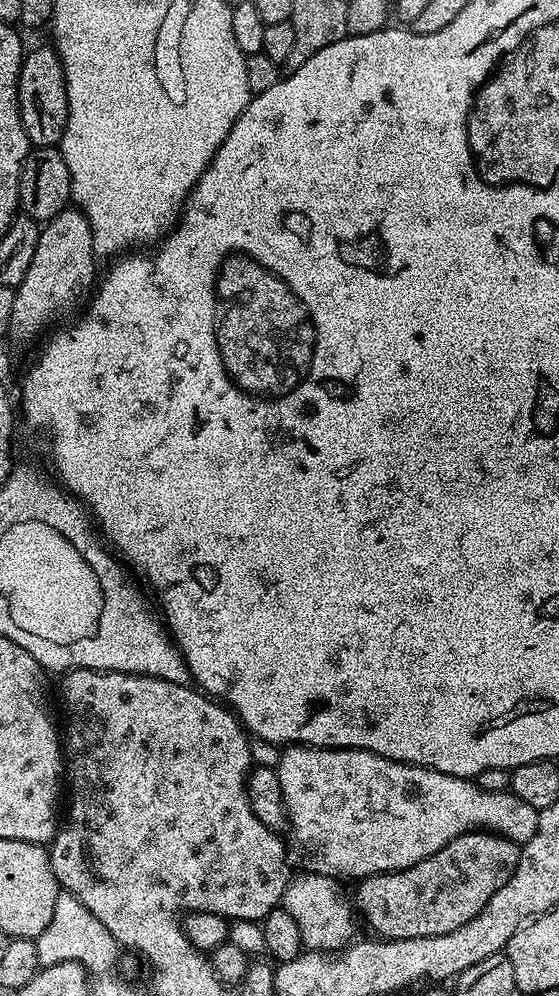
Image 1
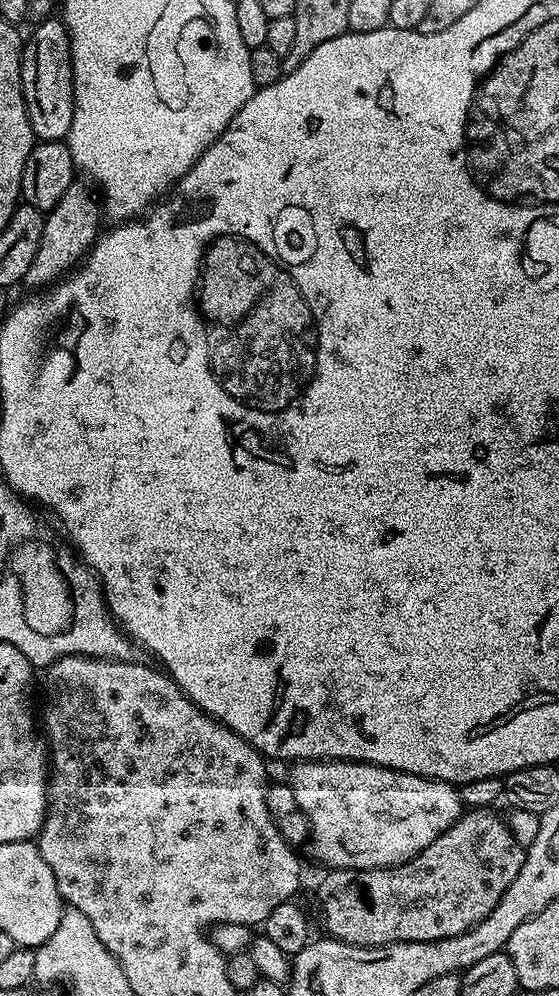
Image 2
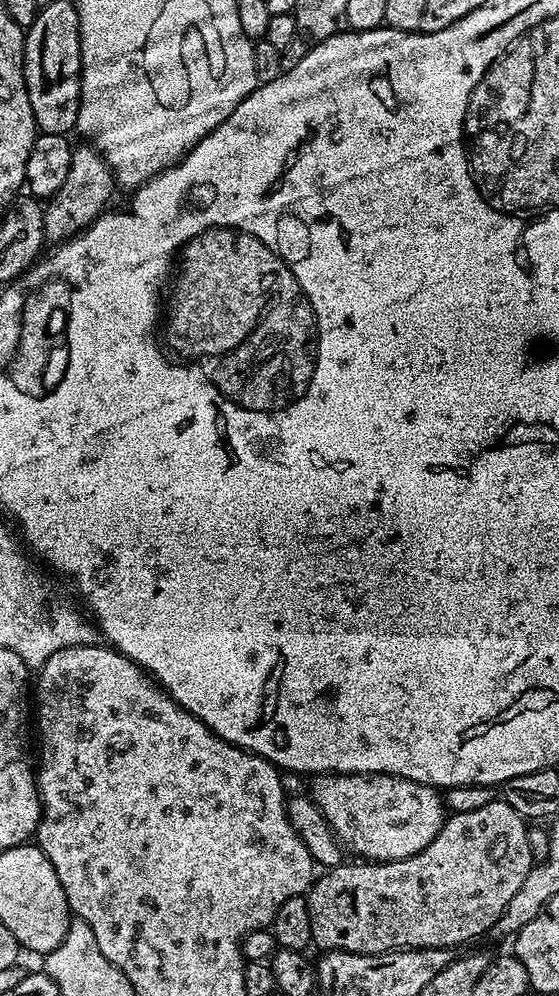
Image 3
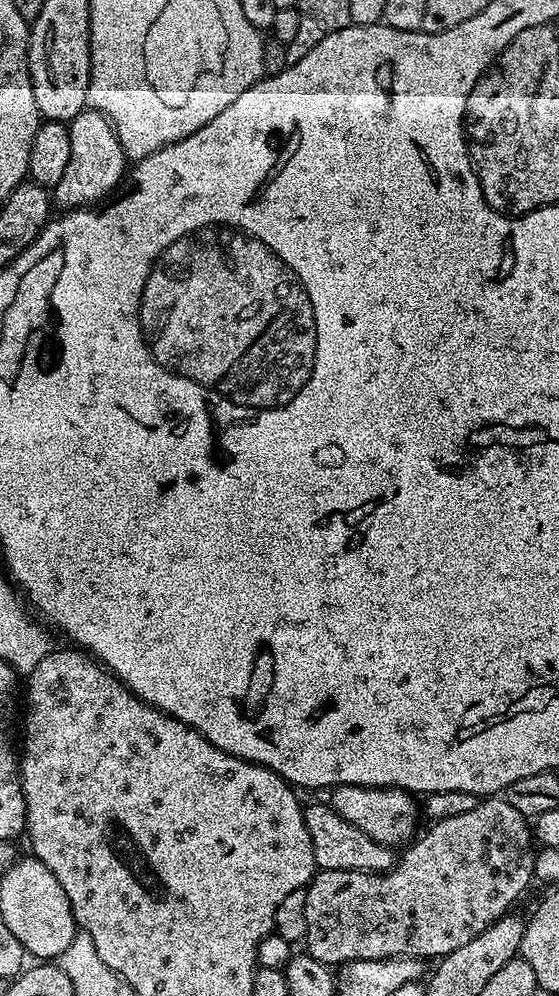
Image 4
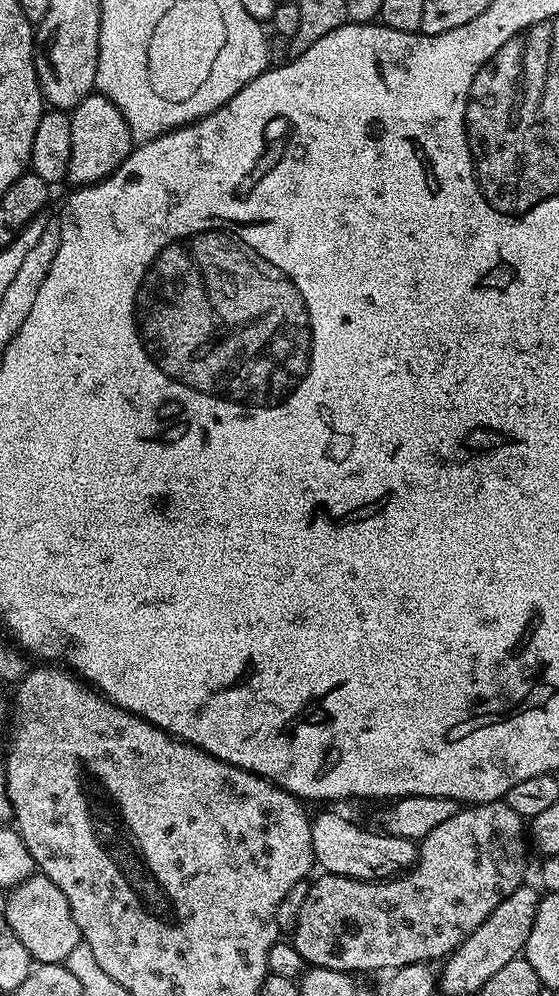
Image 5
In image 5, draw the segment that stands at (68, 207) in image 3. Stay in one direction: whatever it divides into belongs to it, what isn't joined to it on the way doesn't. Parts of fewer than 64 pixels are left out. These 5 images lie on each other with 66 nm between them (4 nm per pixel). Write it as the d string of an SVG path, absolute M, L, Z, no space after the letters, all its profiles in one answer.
M93 94L82 98L70 112L70 166L67 183L87 186L105 180L122 166L134 147L126 118L109 96Z

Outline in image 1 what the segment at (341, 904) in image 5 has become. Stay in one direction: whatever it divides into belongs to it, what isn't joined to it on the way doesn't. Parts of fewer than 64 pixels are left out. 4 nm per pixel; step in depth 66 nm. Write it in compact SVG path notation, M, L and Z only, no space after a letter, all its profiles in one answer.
M470 831L454 838L454 842L446 842L438 854L430 854L430 858L422 858L409 868L397 872L383 872L377 876L365 876L359 881L354 895L354 908L364 915L364 920L373 928L377 937L385 940L401 940L402 938L426 938L438 934L450 934L477 915L494 894L498 894L501 886L506 886L510 874L518 866L521 845L492 831Z

